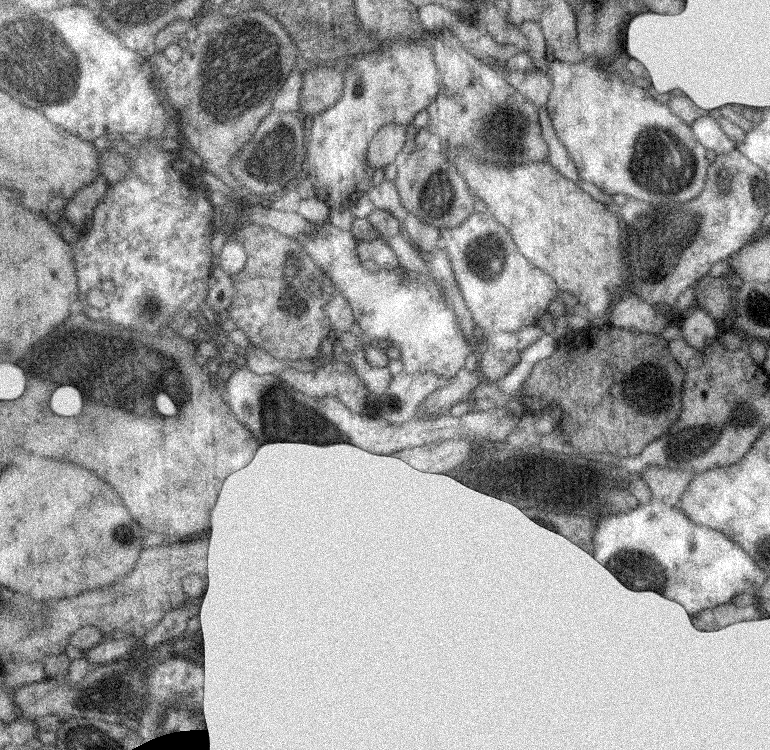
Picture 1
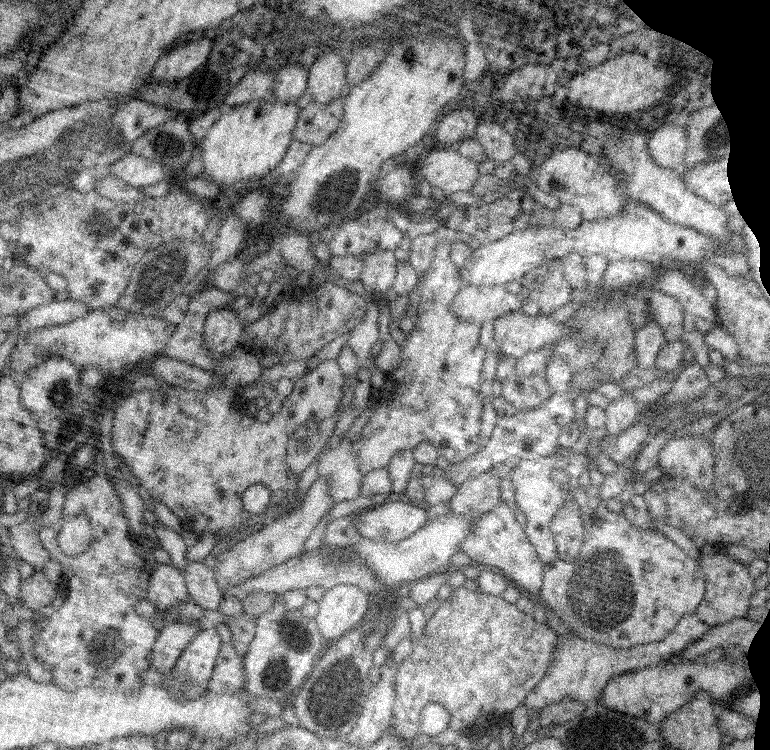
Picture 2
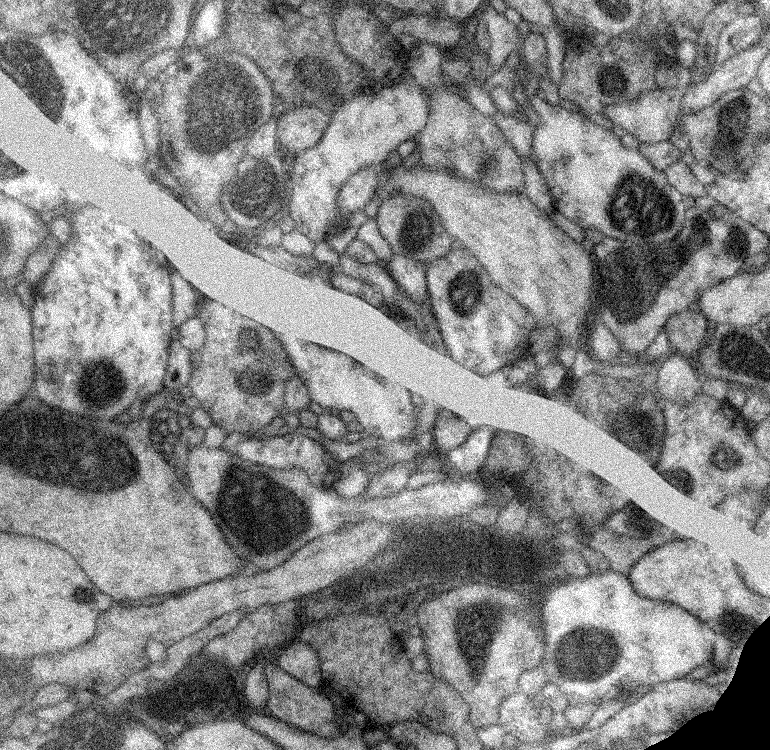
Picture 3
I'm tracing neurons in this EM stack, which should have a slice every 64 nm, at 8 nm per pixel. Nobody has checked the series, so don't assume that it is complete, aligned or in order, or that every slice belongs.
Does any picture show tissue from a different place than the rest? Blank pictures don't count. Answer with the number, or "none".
2

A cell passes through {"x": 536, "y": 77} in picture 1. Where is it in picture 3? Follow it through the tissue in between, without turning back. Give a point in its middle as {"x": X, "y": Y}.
{"x": 520, "y": 134}

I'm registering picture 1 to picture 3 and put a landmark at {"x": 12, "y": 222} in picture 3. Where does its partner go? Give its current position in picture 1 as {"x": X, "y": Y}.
{"x": 55, "y": 152}

